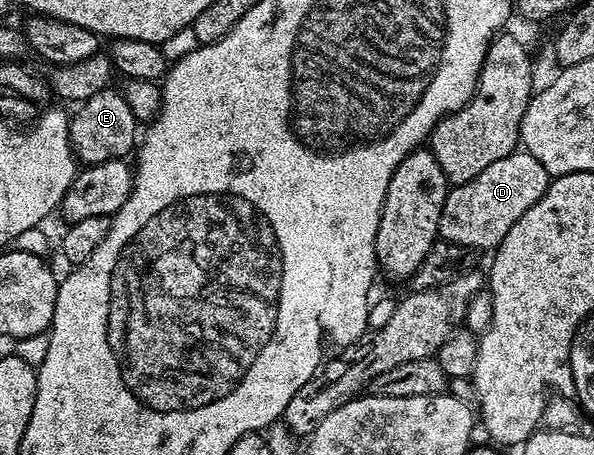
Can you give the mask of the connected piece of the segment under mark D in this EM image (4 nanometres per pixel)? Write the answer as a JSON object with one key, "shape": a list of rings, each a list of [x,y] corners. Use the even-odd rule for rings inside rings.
{"shape":[[[513,152],[502,160],[494,160],[494,164],[478,172],[474,180],[449,189],[440,217],[439,237],[475,252],[491,251],[499,246],[506,232],[514,228],[522,212],[538,204],[549,181],[550,175],[546,168],[542,168],[542,164],[538,164],[538,160],[526,152]]]}

